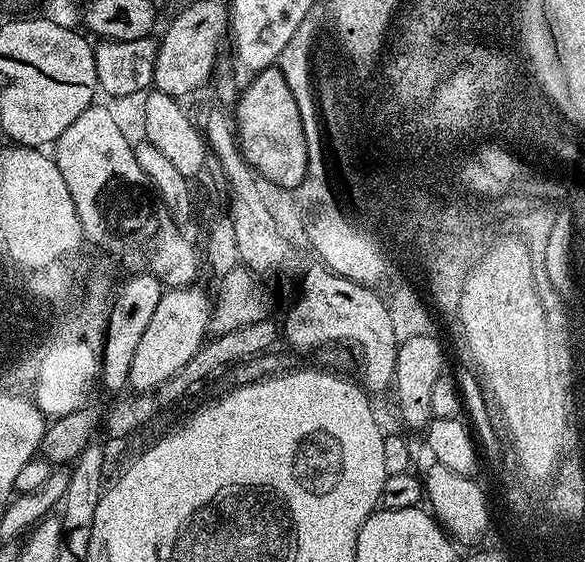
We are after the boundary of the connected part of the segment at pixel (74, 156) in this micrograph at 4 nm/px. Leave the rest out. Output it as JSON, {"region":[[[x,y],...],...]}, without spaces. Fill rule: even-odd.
{"region":[[[92,104],[61,132],[61,136],[53,144],[53,157],[57,168],[61,168],[61,176],[65,176],[65,185],[69,187],[69,196],[73,196],[73,208],[77,208],[77,220],[81,220],[81,228],[87,231],[91,238],[103,238],[107,234],[105,220],[108,211],[103,211],[103,193],[110,188],[111,182],[124,182],[127,186],[144,185],[145,179],[141,172],[141,164],[137,164],[135,146],[127,139],[125,131],[119,127],[119,122],[100,104]]]}

